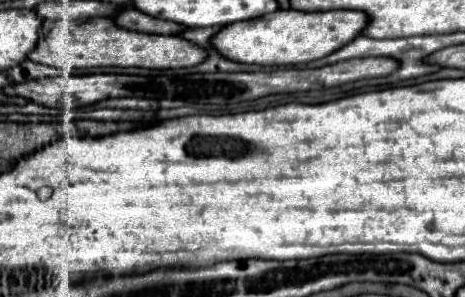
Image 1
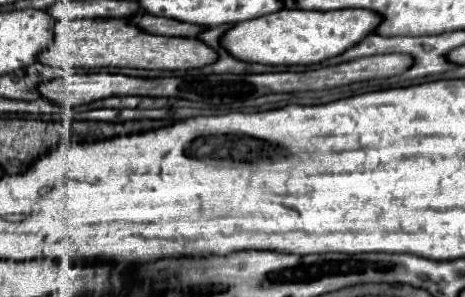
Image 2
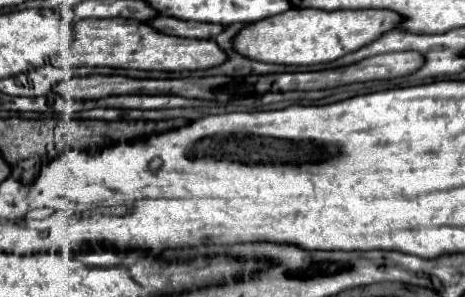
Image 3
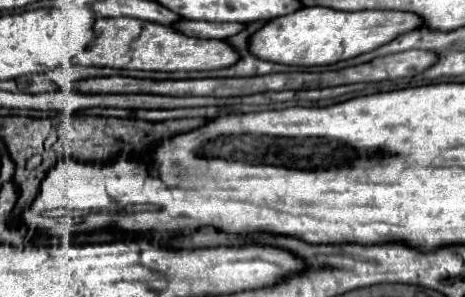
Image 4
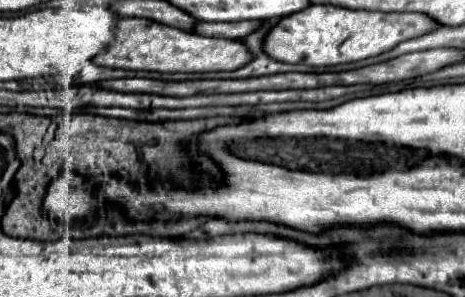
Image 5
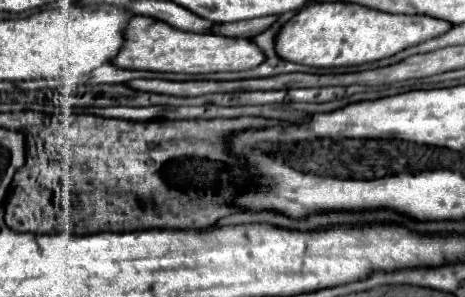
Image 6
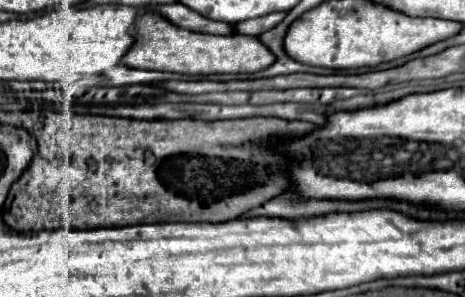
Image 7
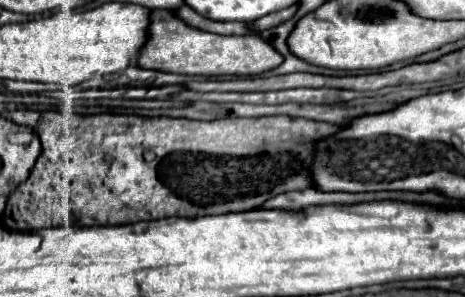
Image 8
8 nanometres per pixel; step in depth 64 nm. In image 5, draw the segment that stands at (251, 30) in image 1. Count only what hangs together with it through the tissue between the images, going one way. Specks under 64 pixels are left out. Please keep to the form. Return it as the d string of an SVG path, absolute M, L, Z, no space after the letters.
M308 6L300 12L294 12L292 16L284 16L264 38L264 52L278 60L278 62L288 62L288 64L308 64L308 66L336 66L336 64L346 64L346 62L356 62L364 60L376 54L382 54L396 44L418 38L434 28L438 28L434 20L430 20L424 14L418 12L370 12L370 10L348 10L348 8L338 8L338 6Z

